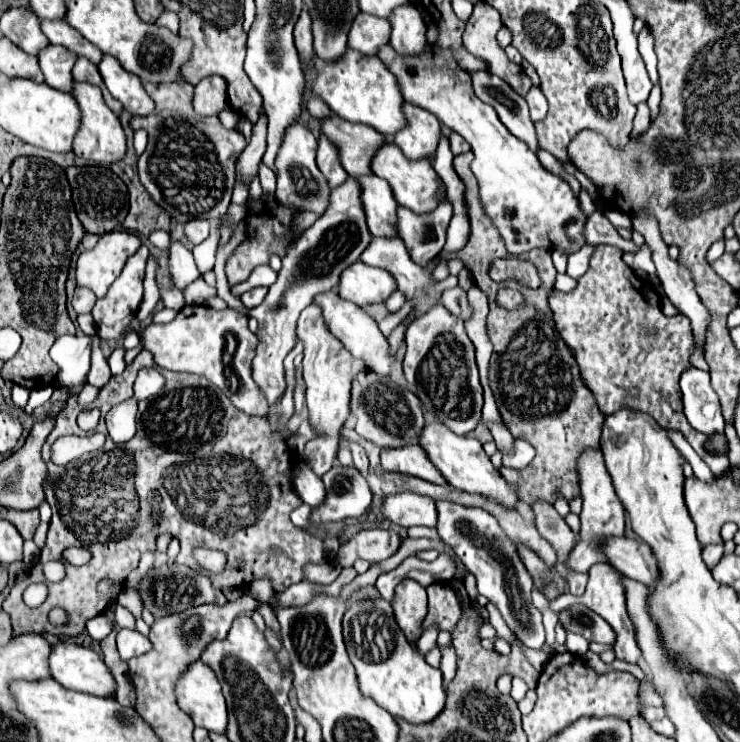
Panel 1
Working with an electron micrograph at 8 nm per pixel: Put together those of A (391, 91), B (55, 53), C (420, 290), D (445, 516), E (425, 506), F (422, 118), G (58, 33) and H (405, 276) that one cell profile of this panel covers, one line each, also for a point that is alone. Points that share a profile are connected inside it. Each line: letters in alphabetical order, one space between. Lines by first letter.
A
B
C H
D
E
F
G

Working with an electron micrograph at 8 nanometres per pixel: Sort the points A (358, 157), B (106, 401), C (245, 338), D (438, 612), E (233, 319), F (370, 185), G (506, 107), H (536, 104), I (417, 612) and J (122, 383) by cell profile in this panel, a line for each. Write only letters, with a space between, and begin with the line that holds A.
A
B J
C E
D
F
G
H
I

